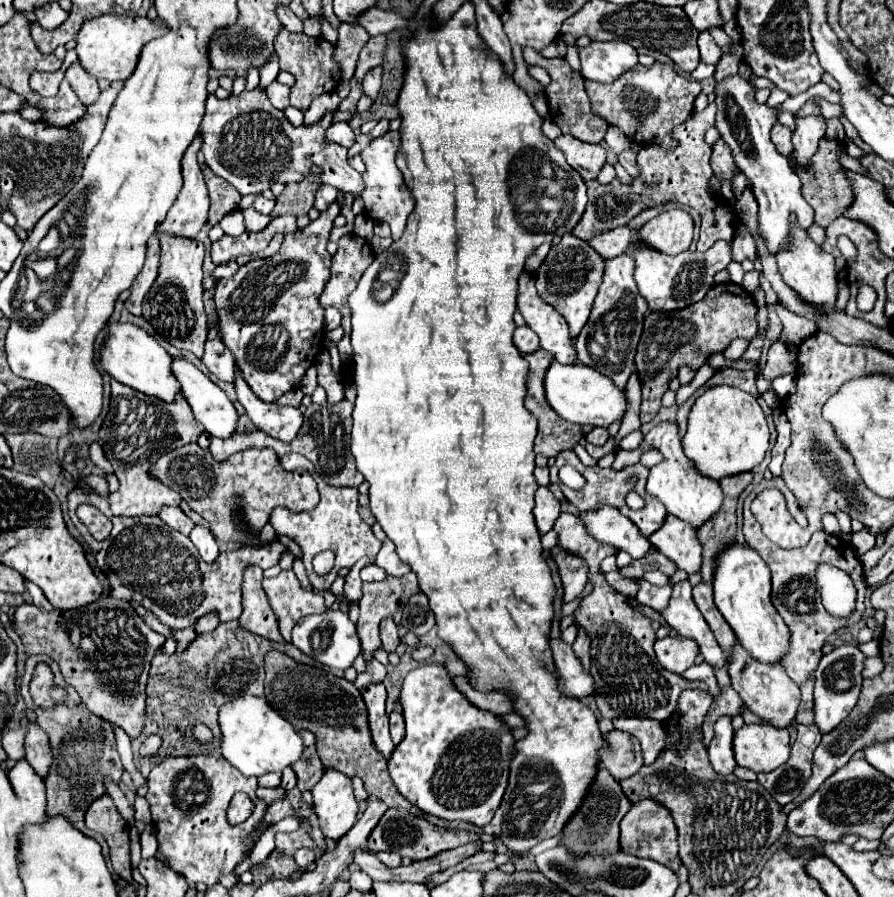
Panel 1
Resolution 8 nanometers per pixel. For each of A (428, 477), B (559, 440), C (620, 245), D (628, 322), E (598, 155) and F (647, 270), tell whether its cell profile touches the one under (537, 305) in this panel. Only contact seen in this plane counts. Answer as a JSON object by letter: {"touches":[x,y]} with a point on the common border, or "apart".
{"A":{"touches":[517,289]},"B":{"touches":[548,351]},"C":"apart","D":{"touches":[576,352]},"E":"apart","F":"apart"}

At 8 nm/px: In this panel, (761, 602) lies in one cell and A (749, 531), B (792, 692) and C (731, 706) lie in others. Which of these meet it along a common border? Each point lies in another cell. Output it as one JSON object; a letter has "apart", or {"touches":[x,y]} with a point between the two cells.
{"A":{"touches":[771,598]},"B":{"touches":[754,657]},"C":"apart"}

